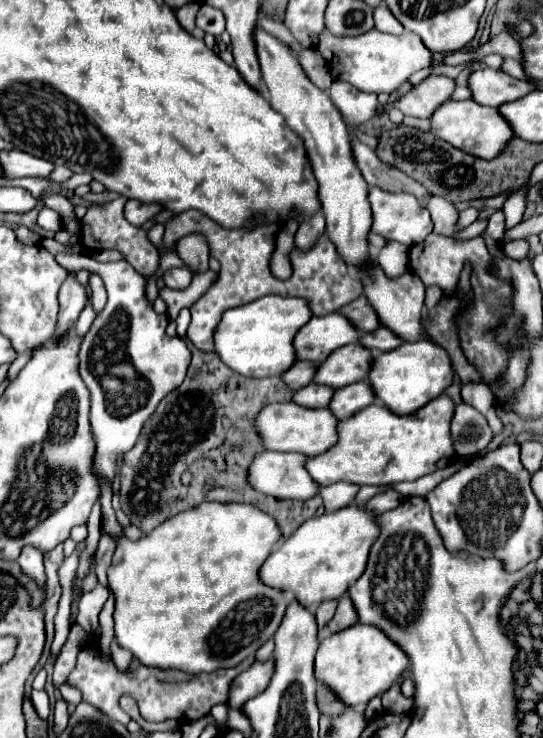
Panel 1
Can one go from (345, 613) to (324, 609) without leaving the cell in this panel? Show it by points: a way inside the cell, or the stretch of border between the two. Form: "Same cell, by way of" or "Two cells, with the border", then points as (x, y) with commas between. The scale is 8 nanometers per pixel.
Two cells, with the border (323, 633), (324, 627), (327, 625), (327, 621), (331, 620), (331, 618), (335, 615), (335, 610), (338, 606), (338, 599)

